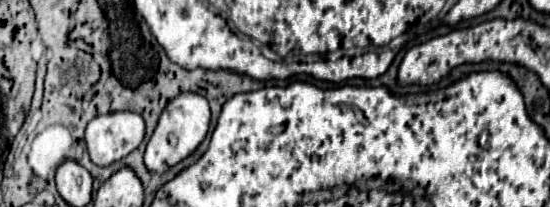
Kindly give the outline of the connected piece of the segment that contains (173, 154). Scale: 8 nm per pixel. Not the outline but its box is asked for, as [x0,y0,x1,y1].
[145,93,211,173]

